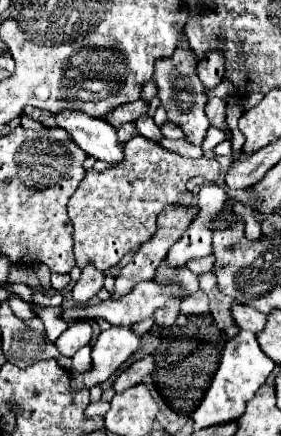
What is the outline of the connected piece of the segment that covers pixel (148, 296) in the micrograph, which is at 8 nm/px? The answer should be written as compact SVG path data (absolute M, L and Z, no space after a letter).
M140 281L140 283L138 283L130 293L126 293L124 297L110 295L108 299L100 301L98 305L64 309L64 311L62 311L62 319L64 319L64 321L76 321L76 319L96 319L96 317L102 317L102 319L106 319L106 321L112 323L112 325L134 325L134 323L140 323L140 321L146 319L146 317L152 317L158 307L164 307L164 305L170 303L172 299L184 301L186 297L188 297L188 293L186 293L186 289L180 287L180 285L158 285L158 283L154 283L154 281Z

